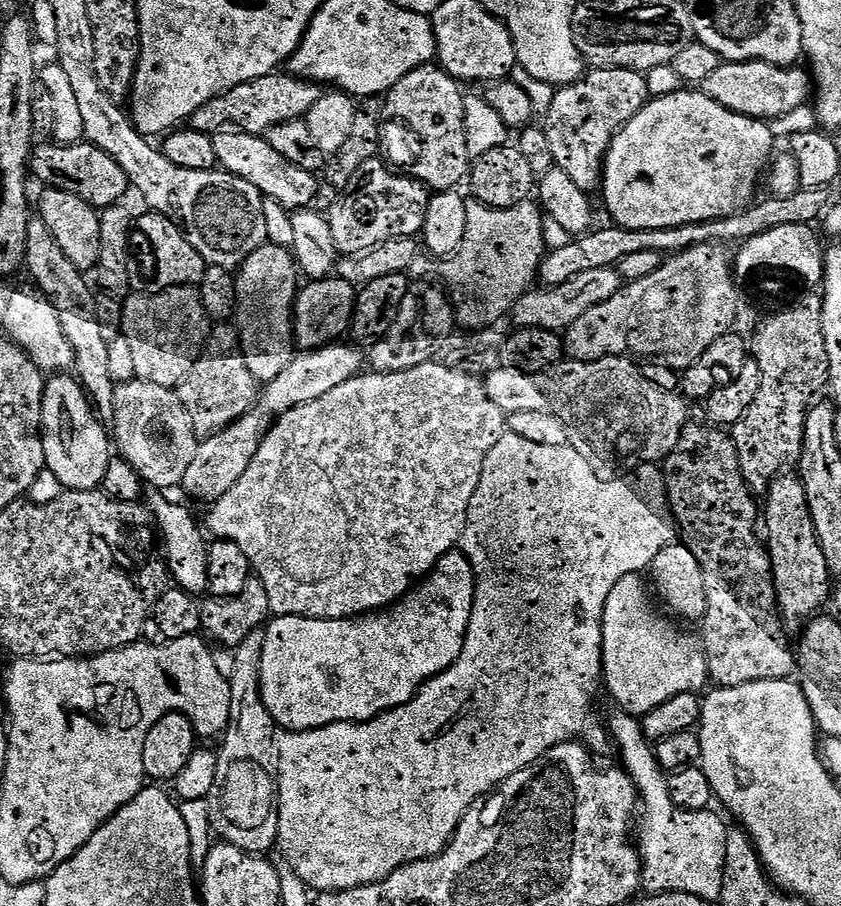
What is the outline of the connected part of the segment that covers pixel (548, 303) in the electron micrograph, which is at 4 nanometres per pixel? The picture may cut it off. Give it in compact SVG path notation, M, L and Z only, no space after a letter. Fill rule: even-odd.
M603 268L602 270L585 270L578 274L578 278L570 278L570 282L562 282L553 288L543 287L540 292L529 290L516 299L514 313L516 312L517 329L541 328L551 332L563 333L586 310L594 310L594 306L602 306L614 294L618 294L622 287L619 271L616 268Z

